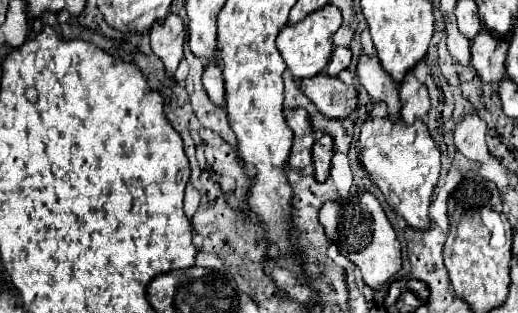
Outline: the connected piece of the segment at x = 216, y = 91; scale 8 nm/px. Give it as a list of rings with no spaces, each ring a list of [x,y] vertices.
[[[207,63],[205,73],[203,73],[203,85],[209,95],[209,99],[217,105],[225,105],[225,81],[223,81],[223,71],[221,63]]]

